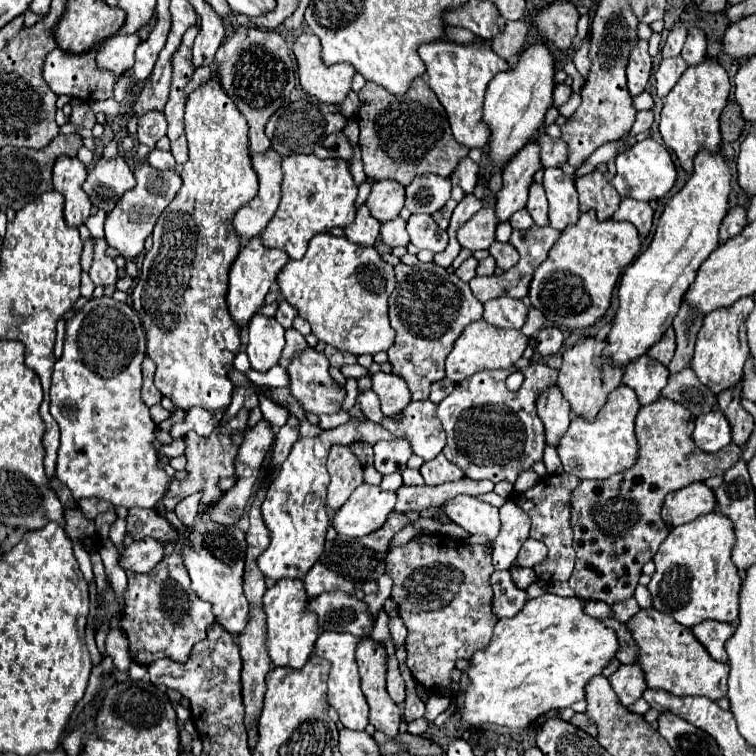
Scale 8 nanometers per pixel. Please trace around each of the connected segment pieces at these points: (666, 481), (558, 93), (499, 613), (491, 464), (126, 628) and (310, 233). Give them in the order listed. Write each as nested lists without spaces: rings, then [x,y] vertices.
[[[658,399],[646,407],[640,407],[636,415],[636,439],[638,439],[638,459],[624,473],[616,473],[604,481],[588,481],[582,479],[578,487],[570,495],[570,525],[574,531],[572,547],[576,549],[576,567],[570,577],[570,587],[576,591],[580,599],[604,601],[608,605],[616,601],[624,601],[634,595],[638,585],[638,577],[642,573],[642,565],[650,561],[660,543],[666,539],[670,529],[660,519],[660,509],[664,497],[672,491],[678,491],[694,481],[704,481],[714,475],[722,475],[740,459],[740,447],[728,445],[718,453],[704,453],[692,441],[694,415],[686,411],[682,405],[674,405],[670,399]]]
[[[564,83],[556,85],[556,87],[554,87],[554,107],[560,107],[562,103],[566,103],[570,95],[572,95],[572,91],[570,91],[568,85],[564,85]]]
[[[494,571],[490,575],[490,585],[494,589],[492,611],[496,617],[512,617],[524,607],[526,591],[512,583],[510,571]]]
[[[530,363],[522,369],[524,383],[518,391],[510,391],[506,387],[510,373],[514,373],[514,367],[474,373],[470,379],[458,383],[454,393],[438,403],[438,417],[448,437],[442,453],[470,479],[514,483],[520,471],[530,469],[536,461],[542,461],[546,439],[544,425],[536,413],[536,397],[556,383],[558,371],[544,363]]]
[[[180,541],[172,555],[166,555],[150,573],[134,575],[128,571],[128,587],[124,593],[124,609],[120,627],[130,643],[130,659],[142,667],[168,657],[186,663],[192,647],[206,637],[206,627],[216,619],[210,603],[202,601],[190,587],[190,577],[180,557],[184,541]]]
[[[290,155],[282,159],[282,199],[280,205],[262,231],[260,239],[264,247],[276,247],[288,253],[290,259],[302,259],[308,247],[308,241],[320,233],[320,231],[330,231],[334,227],[346,227],[354,221],[356,209],[354,209],[354,199],[356,199],[356,185],[354,179],[348,171],[348,163],[344,159],[318,159],[314,155]]]

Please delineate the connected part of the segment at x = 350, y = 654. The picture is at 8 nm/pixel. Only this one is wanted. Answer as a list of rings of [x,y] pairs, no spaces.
[[[320,633],[316,645],[314,645],[314,653],[326,661],[330,661],[330,675],[328,675],[328,703],[338,711],[340,723],[348,729],[356,729],[362,731],[364,725],[368,723],[368,703],[364,699],[364,693],[360,689],[358,683],[358,667],[356,667],[356,645],[358,645],[358,637],[350,635],[350,633]]]

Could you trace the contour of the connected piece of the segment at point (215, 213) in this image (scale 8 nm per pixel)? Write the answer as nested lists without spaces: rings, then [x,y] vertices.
[[[216,71],[204,85],[200,85],[200,89],[188,95],[184,121],[190,147],[190,159],[182,167],[184,183],[174,201],[158,217],[152,233],[154,245],[144,257],[132,301],[146,331],[146,355],[156,363],[154,385],[158,391],[164,397],[170,397],[180,409],[204,407],[208,411],[218,411],[230,405],[234,385],[228,379],[228,371],[240,347],[240,331],[226,307],[228,271],[240,251],[240,239],[232,229],[232,217],[256,195],[258,177],[248,149],[248,123],[222,89]]]

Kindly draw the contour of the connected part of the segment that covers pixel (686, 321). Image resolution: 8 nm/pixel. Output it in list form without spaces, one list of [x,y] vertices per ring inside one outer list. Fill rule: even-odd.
[[[700,151],[694,159],[692,177],[686,181],[682,191],[676,193],[666,203],[664,213],[654,231],[652,243],[644,253],[640,253],[640,257],[630,267],[626,267],[620,279],[618,287],[620,307],[614,317],[606,345],[606,355],[612,357],[612,361],[618,363],[620,367],[644,355],[654,343],[658,343],[658,339],[662,339],[664,331],[670,327],[672,319],[674,319],[672,327],[676,333],[676,353],[668,369],[670,373],[678,373],[690,363],[694,341],[698,331],[702,329],[704,315],[696,307],[682,301],[682,297],[694,283],[698,267],[708,259],[708,255],[718,247],[718,243],[720,245],[726,243],[726,239],[738,235],[748,223],[746,211],[742,207],[728,209],[728,193],[730,193],[730,169],[726,165],[726,159],[720,153],[712,155],[710,151]]]

